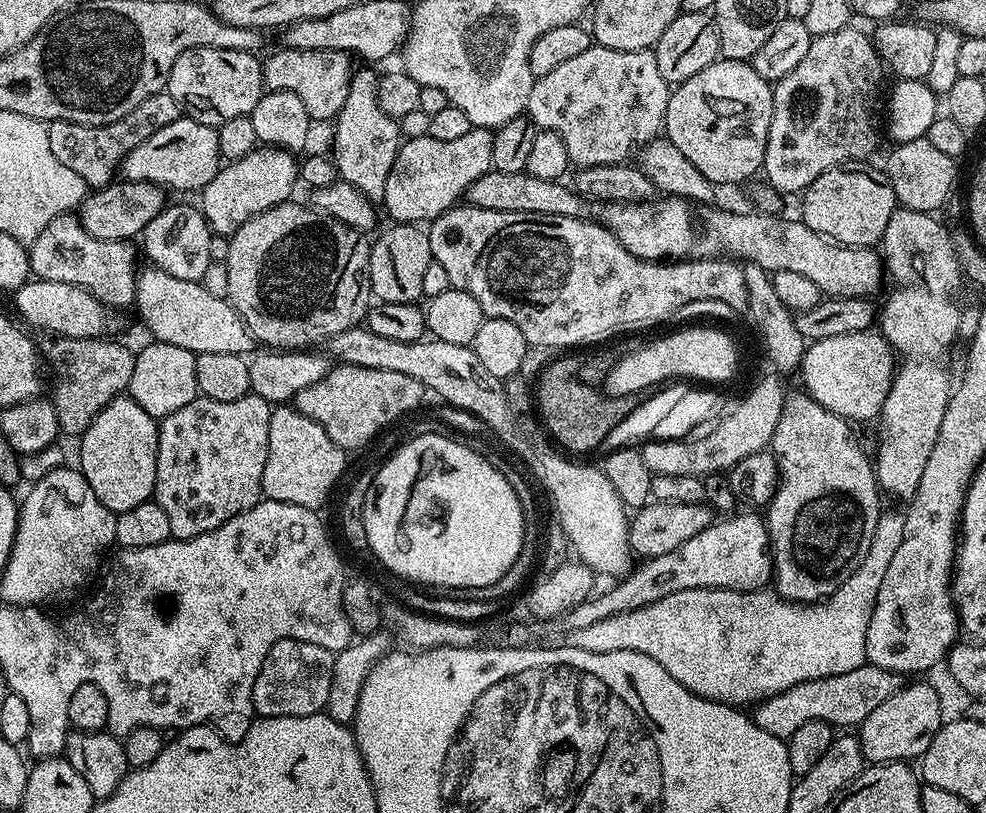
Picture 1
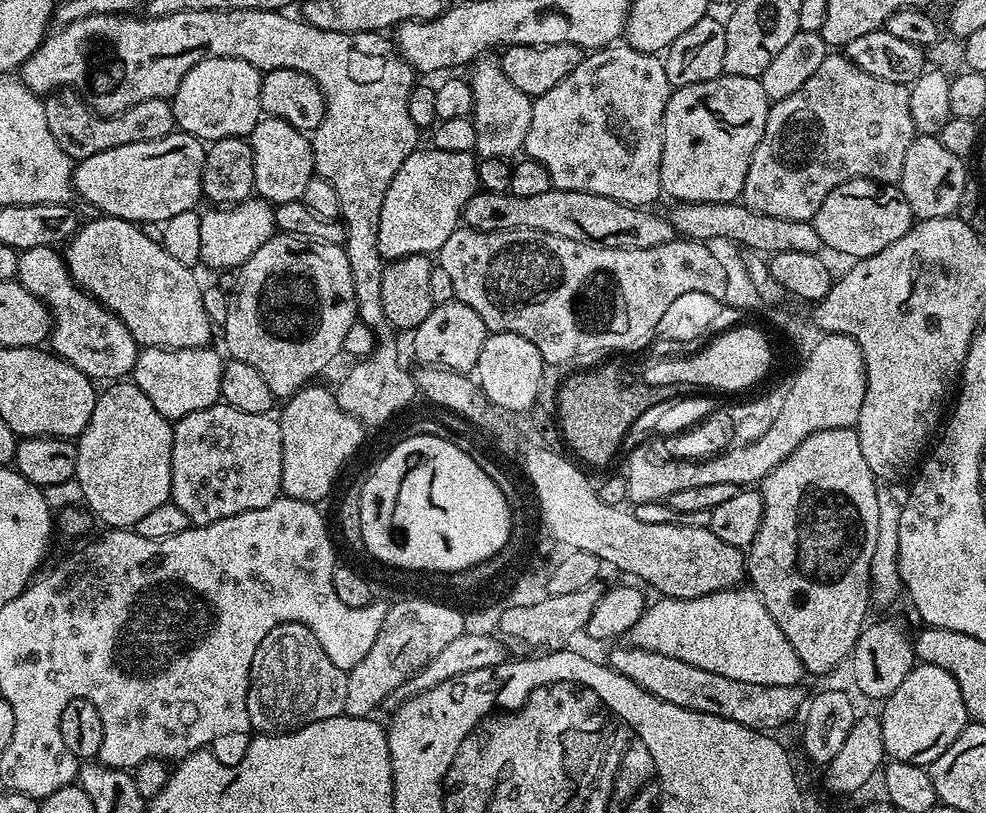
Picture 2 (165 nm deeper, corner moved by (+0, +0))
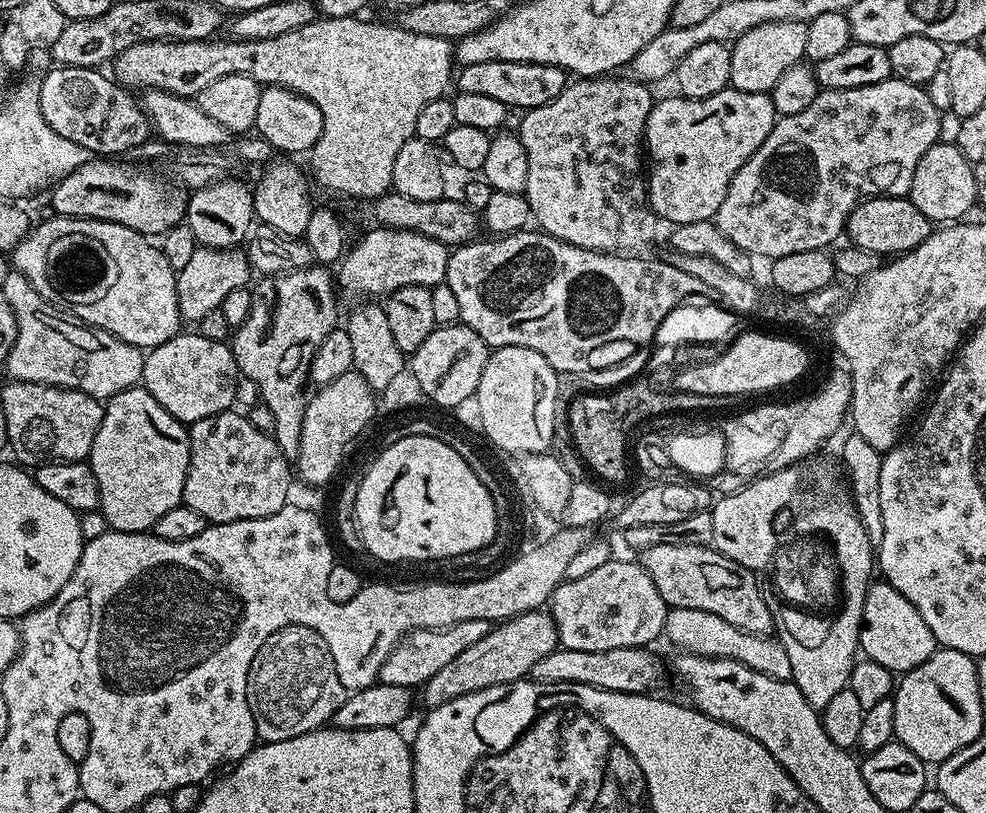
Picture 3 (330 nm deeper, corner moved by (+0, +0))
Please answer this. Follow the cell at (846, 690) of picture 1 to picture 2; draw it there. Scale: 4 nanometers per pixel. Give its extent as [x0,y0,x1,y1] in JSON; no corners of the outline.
[606,646,806,733]

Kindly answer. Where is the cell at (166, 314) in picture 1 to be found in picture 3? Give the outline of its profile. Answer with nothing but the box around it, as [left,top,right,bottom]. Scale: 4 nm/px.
[10,215,182,350]

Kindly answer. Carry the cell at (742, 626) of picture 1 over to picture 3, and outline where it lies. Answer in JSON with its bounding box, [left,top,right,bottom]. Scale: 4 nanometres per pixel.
[663,609,791,680]

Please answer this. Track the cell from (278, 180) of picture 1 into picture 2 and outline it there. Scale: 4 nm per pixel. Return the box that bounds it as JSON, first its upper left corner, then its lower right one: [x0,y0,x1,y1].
[200,198,276,270]

